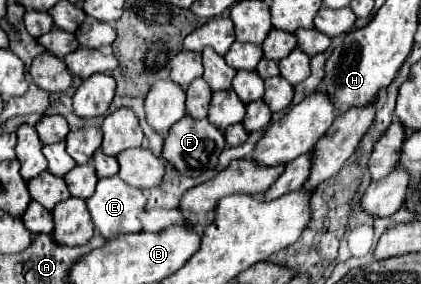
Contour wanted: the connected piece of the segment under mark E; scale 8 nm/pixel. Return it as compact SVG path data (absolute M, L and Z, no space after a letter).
M107 177L97 183L97 191L93 197L87 199L87 207L91 211L95 229L99 235L105 239L111 239L119 233L139 233L141 231L141 213L145 211L145 201L147 197L143 195L141 189L135 189L127 185L121 177Z

